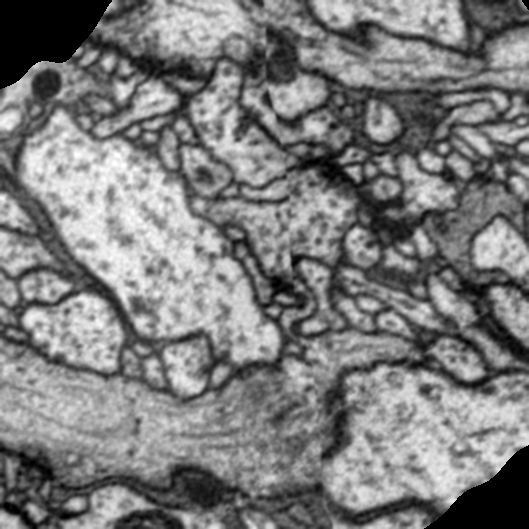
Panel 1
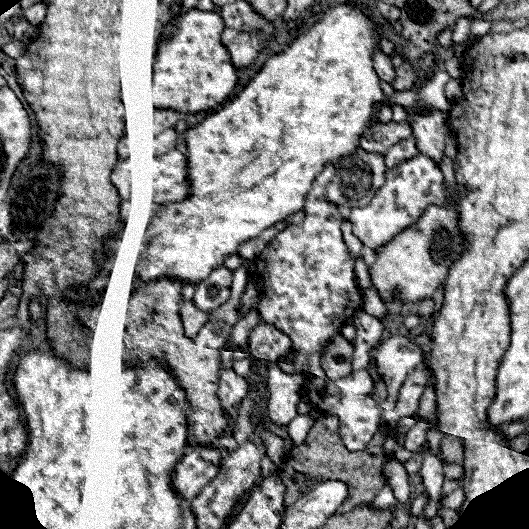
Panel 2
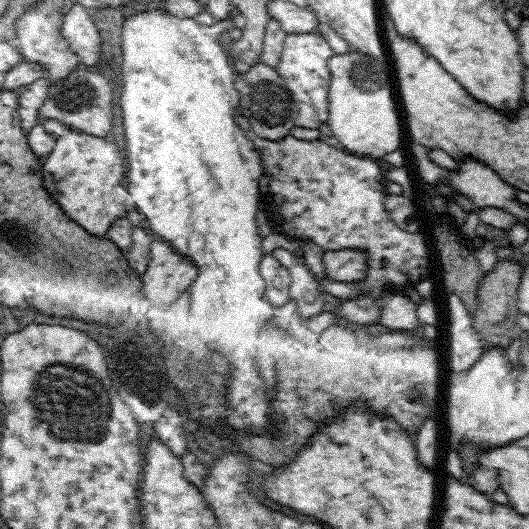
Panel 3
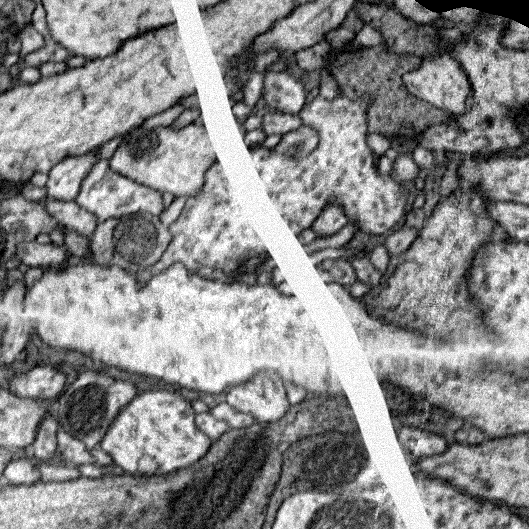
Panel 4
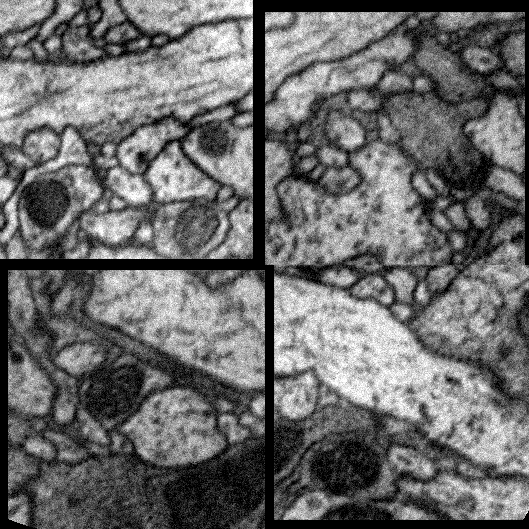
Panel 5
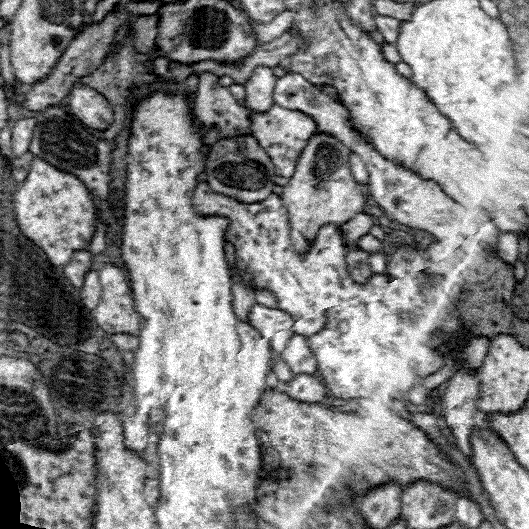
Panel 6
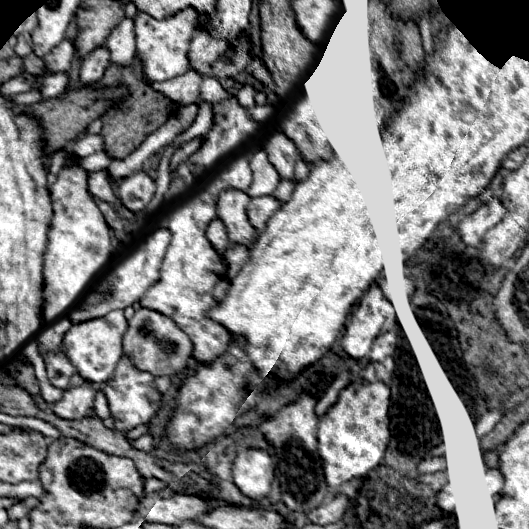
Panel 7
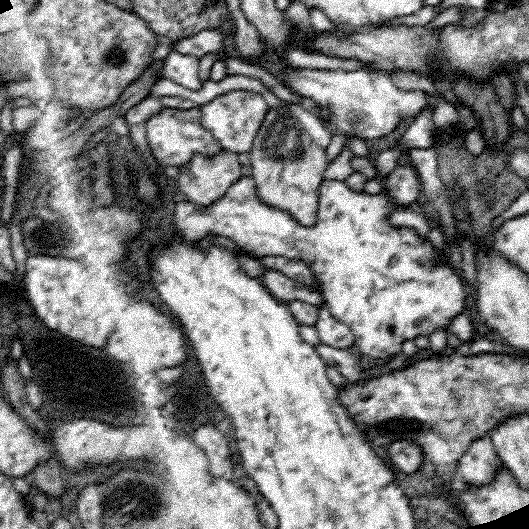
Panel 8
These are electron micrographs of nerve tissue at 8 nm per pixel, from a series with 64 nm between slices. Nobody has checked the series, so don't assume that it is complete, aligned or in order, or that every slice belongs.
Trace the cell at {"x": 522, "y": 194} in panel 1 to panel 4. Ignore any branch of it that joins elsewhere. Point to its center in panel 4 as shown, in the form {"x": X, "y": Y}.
{"x": 367, "y": 36}

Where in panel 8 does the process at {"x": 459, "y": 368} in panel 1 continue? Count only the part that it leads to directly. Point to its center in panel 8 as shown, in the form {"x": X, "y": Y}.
{"x": 478, "y": 467}

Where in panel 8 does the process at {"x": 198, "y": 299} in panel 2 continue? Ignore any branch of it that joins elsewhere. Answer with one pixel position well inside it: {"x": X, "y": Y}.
{"x": 306, "y": 313}

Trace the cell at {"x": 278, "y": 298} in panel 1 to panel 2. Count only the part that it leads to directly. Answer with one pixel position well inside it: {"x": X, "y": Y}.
{"x": 218, "y": 330}

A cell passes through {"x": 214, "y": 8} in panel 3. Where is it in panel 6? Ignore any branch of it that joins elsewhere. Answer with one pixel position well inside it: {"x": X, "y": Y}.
{"x": 215, "y": 107}

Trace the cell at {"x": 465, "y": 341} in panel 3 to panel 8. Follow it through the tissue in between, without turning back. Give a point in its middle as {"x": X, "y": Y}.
{"x": 525, "y": 240}

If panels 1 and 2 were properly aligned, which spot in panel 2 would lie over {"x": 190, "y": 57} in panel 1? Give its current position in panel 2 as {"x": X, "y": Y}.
{"x": 472, "y": 152}

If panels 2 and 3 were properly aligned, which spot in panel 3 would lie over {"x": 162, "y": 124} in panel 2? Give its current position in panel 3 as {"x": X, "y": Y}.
{"x": 126, "y": 240}

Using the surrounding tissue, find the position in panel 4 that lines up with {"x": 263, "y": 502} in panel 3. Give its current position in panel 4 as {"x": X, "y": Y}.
{"x": 528, "y": 384}

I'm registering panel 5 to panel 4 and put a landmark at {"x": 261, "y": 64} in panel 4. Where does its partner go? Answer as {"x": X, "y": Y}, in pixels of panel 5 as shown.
{"x": 321, "y": 94}

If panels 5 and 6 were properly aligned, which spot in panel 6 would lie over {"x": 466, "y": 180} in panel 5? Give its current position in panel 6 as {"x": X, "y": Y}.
{"x": 450, "y": 361}

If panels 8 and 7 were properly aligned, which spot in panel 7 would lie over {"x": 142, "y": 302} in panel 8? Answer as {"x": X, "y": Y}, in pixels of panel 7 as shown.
{"x": 341, "y": 351}

